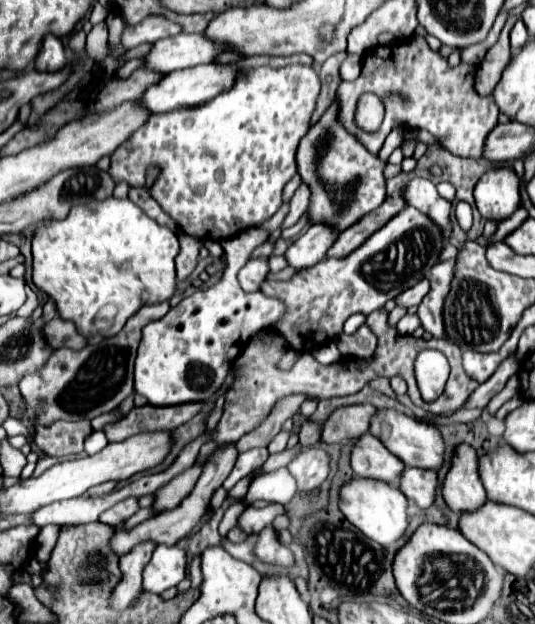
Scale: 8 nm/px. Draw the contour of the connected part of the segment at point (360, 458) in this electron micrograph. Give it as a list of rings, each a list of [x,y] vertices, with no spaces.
[[[371,434],[359,436],[351,448],[351,470],[361,478],[375,478],[387,484],[397,484],[405,464],[399,458],[393,458],[385,446]]]

